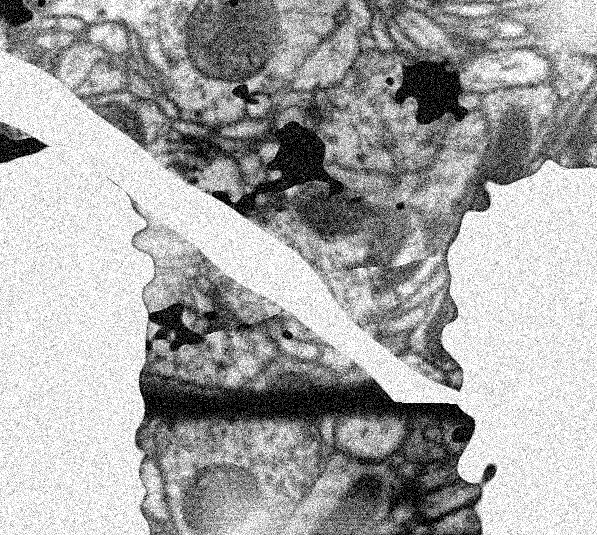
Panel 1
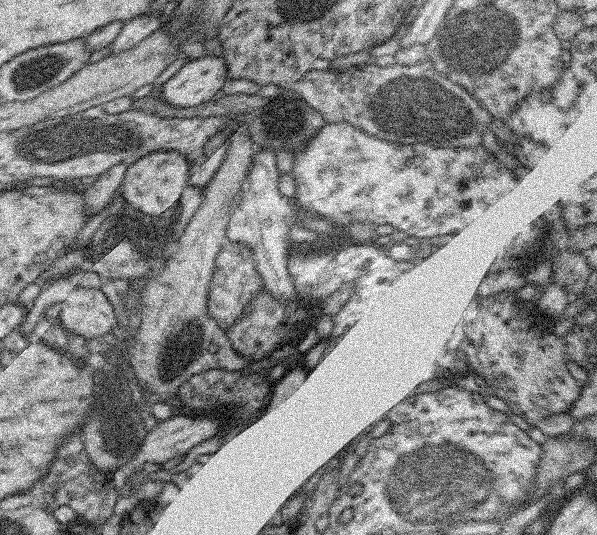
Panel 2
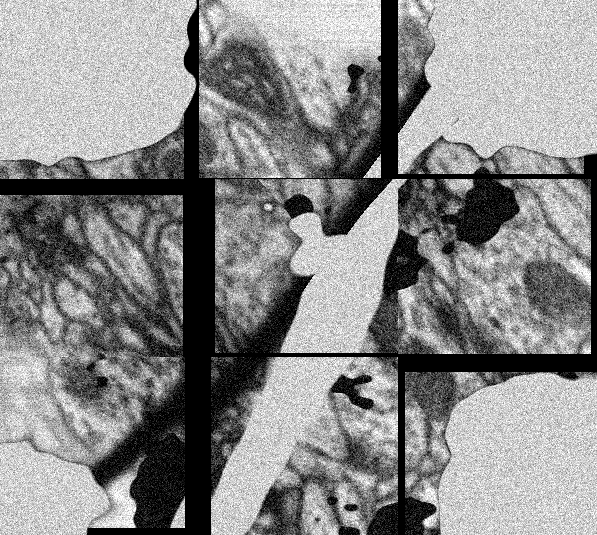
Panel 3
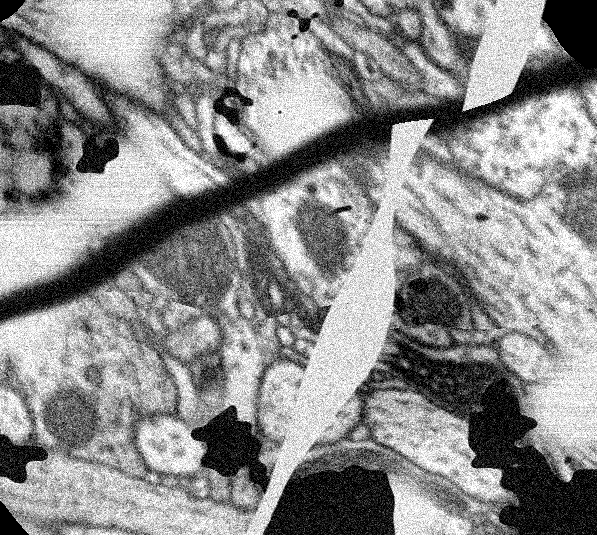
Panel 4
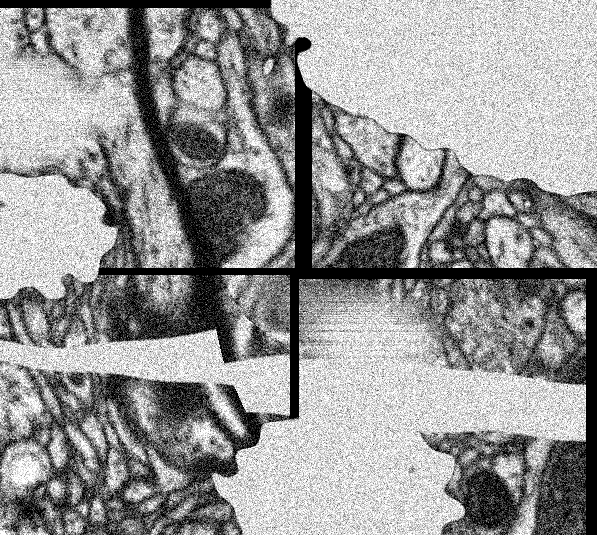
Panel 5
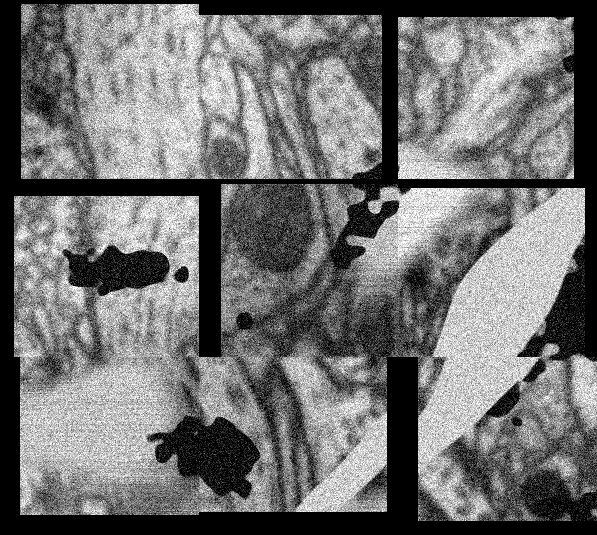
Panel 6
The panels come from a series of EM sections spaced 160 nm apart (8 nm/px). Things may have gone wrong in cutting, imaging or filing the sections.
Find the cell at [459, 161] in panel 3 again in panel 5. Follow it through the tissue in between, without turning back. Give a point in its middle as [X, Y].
[508, 244]

